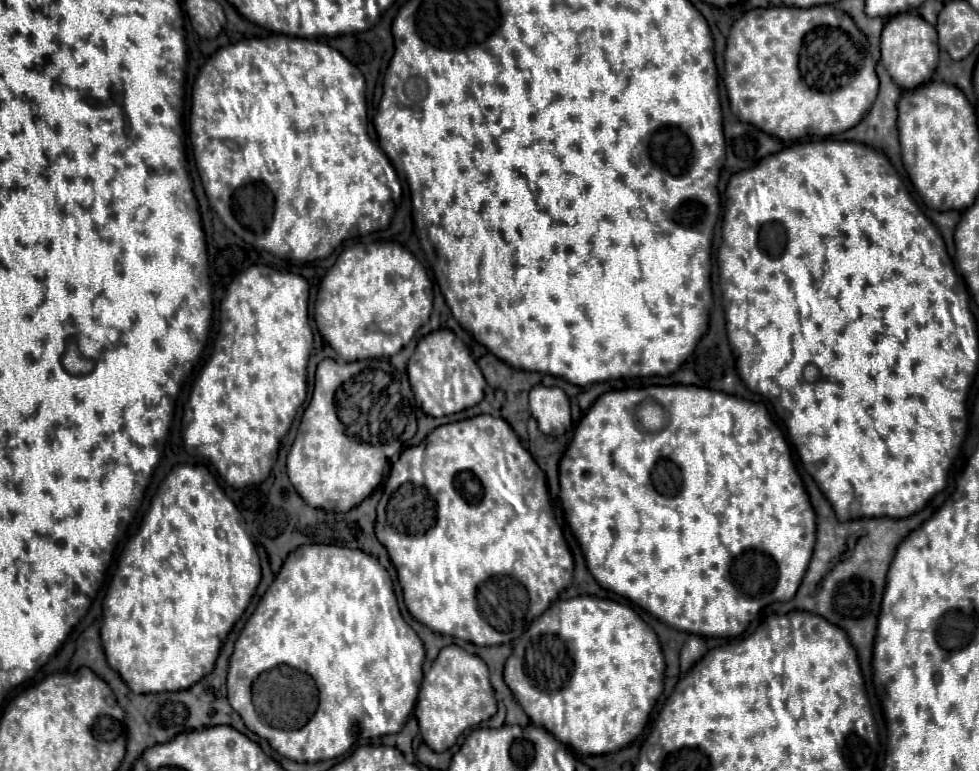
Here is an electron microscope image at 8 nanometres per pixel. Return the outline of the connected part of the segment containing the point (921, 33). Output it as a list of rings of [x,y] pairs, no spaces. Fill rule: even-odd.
[[[901,13],[887,19],[881,35],[881,63],[901,89],[917,89],[917,85],[925,85],[925,81],[933,79],[935,67],[939,63],[935,27],[917,13]]]

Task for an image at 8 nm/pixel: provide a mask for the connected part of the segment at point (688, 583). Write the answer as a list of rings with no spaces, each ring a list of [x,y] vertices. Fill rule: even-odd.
[[[647,387],[647,389],[627,389],[627,391],[609,391],[601,395],[587,415],[579,421],[573,441],[565,451],[559,463],[559,479],[561,479],[561,503],[565,511],[565,519],[581,545],[587,567],[591,575],[603,589],[619,593],[631,603],[639,605],[643,611],[651,613],[661,623],[675,627],[677,631],[701,635],[701,637],[733,637],[741,635],[747,625],[753,621],[751,615],[759,613],[763,607],[775,601],[789,601],[809,565],[815,547],[815,511],[805,493],[803,481],[799,477],[789,453],[789,445],[785,437],[781,437],[781,429],[759,403],[745,401],[735,395],[727,395],[721,391],[701,389],[701,387]],[[645,397],[655,397],[669,411],[669,425],[659,433],[641,433],[633,421],[633,409]]]

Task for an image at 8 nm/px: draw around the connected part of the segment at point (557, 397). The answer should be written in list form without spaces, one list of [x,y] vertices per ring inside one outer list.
[[[533,387],[529,391],[529,409],[539,429],[549,437],[559,437],[571,427],[569,399],[559,387]]]

